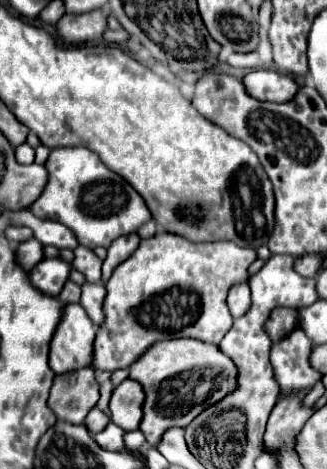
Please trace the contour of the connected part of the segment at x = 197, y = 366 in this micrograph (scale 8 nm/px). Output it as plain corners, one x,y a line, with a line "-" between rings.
171,339
151,345
149,351
129,367
129,377
139,381
145,389
143,421
139,429
151,445
157,445
163,433
171,427
185,429
201,411
237,389
235,363
219,351
217,345
207,345
195,339

